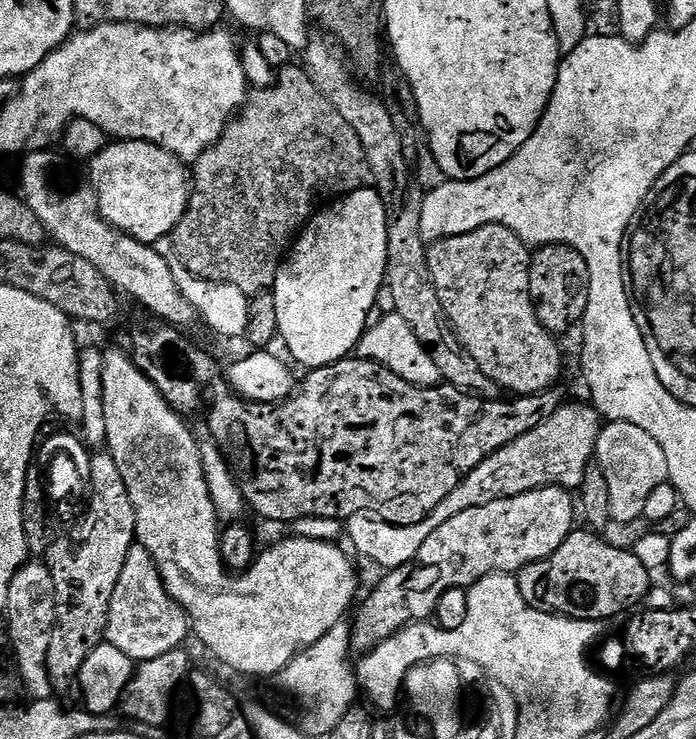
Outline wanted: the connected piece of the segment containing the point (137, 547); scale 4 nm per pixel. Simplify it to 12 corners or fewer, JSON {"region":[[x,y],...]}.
{"region":[[140,544],[110,598],[107,643],[134,662],[181,647],[190,621]]}

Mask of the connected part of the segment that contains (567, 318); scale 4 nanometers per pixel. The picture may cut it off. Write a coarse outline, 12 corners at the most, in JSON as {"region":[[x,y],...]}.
{"region":[[565,244],[531,253],[530,298],[553,334],[583,321],[586,258]]}

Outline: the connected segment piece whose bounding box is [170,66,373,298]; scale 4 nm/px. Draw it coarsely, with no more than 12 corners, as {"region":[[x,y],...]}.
{"region":[[279,69],[191,165],[170,237],[273,287],[318,205],[373,187],[350,122]]}

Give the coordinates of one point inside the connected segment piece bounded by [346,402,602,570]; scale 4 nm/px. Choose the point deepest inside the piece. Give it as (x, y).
(559, 452)

